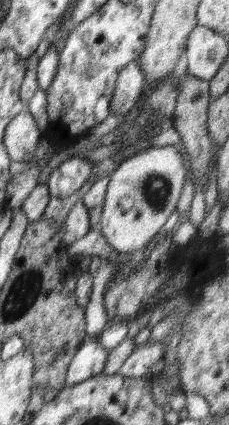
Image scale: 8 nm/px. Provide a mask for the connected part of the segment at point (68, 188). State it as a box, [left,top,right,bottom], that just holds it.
[47,157,93,200]

